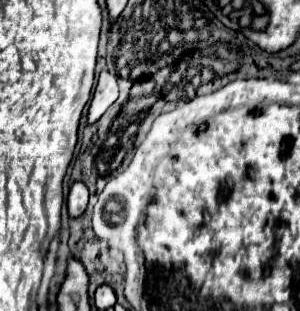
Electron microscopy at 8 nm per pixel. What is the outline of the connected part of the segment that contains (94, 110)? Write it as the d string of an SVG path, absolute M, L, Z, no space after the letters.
M102 70L98 76L94 98L88 108L88 124L94 124L96 120L100 120L100 116L116 102L116 98L118 98L116 76L110 74L108 70Z

